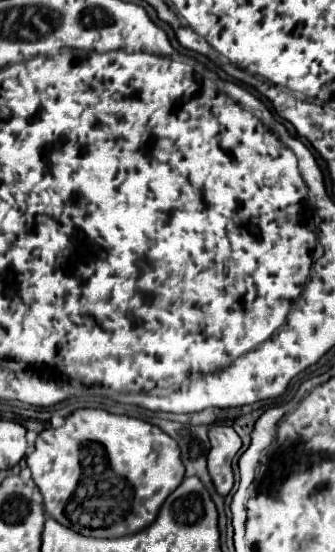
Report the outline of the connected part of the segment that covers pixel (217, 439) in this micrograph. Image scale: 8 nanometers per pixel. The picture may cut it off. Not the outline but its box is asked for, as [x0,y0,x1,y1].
[207,424,241,496]

